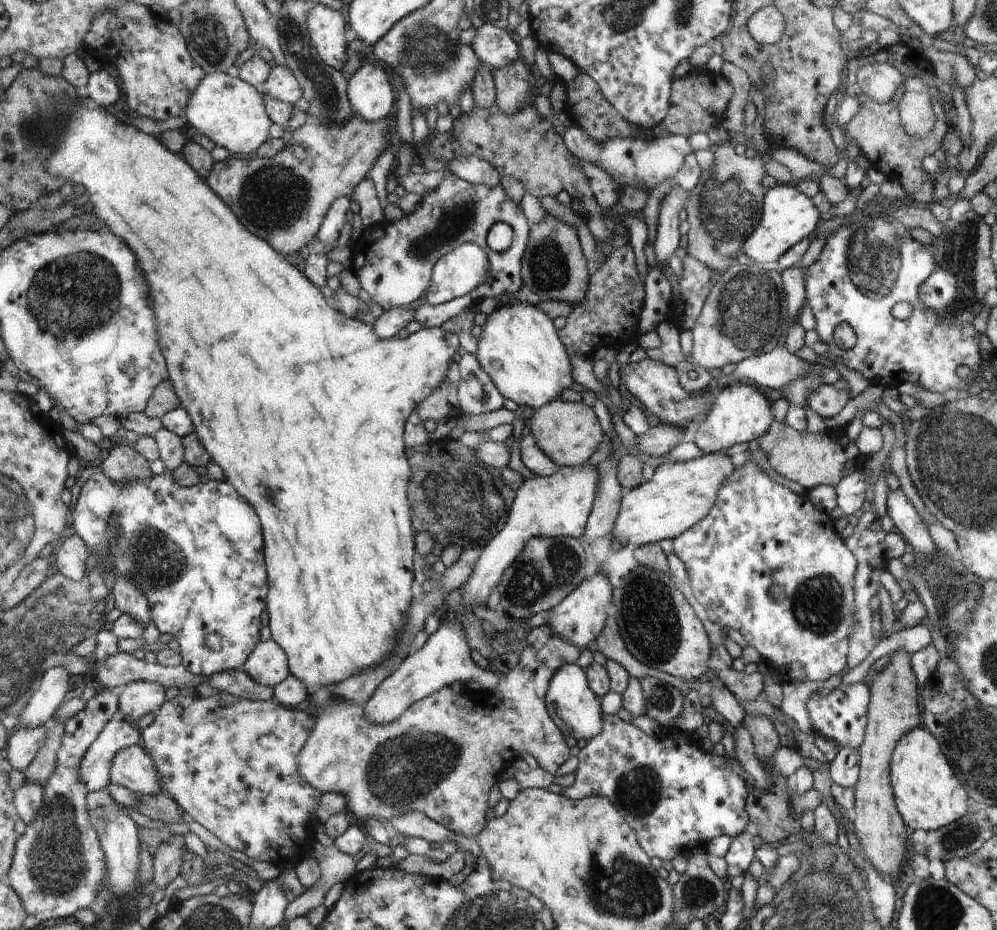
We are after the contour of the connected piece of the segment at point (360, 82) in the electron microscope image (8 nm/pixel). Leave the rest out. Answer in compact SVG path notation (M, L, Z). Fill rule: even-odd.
M373 64L362 65L348 77L347 96L353 114L366 122L384 120L394 108L394 92L388 78Z

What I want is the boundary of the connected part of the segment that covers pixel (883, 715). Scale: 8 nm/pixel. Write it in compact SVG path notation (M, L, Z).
M904 650L895 652L888 666L869 684L872 686L872 704L867 712L867 737L859 748L859 779L855 786L855 804L852 810L852 823L862 853L876 872L888 882L898 876L898 870L902 872L902 860L906 862L906 830L902 822L903 816L895 804L895 794L892 794L891 758L900 738L911 732L912 728L916 728L920 722L920 710L916 700L918 686L910 658L911 655Z

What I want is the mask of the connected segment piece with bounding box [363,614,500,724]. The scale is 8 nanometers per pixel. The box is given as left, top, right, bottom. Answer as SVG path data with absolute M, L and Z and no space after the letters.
M450 616L440 623L439 628L432 633L418 652L406 658L391 672L374 691L370 700L363 706L366 720L374 724L390 724L398 720L408 706L422 698L438 692L452 682L467 684L470 680L476 682L481 690L496 690L499 677L492 671L483 670L472 660L472 649L468 648L466 632L462 628L459 616Z

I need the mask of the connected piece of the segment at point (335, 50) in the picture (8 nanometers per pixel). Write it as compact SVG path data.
M320 3L308 12L306 26L312 48L328 66L342 72L342 64L346 60L346 22L342 20L340 13Z

